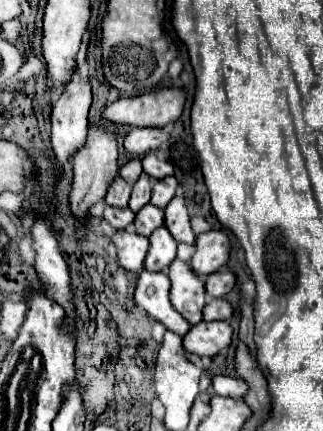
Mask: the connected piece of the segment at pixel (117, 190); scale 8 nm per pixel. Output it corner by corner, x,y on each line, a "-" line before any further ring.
115,177
107,189
107,195
105,195
105,201
107,205
113,205
113,207
127,207
129,205
129,197
131,197
131,185
121,179
121,177

